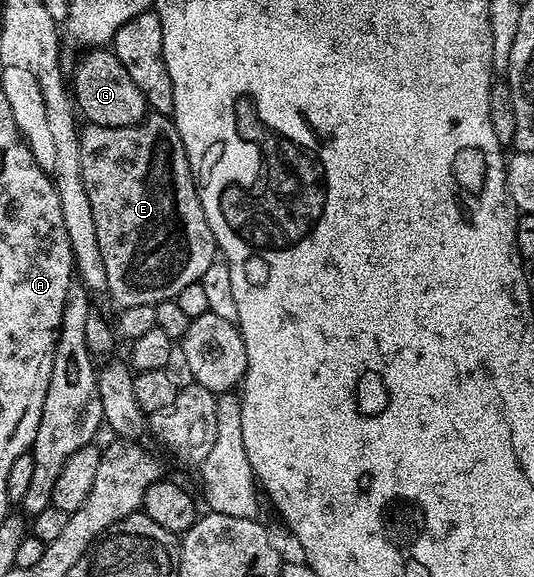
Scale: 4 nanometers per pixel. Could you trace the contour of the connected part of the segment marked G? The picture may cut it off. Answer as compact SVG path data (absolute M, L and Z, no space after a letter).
M90 48L78 62L72 78L72 98L77 109L86 117L85 121L92 126L107 126L120 128L121 126L135 126L148 113L146 97L140 88L128 76L124 64L110 48Z

